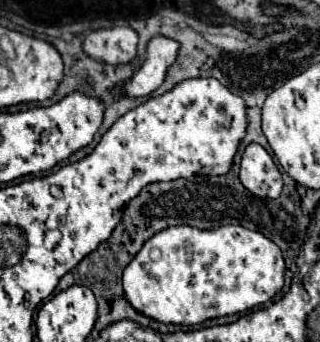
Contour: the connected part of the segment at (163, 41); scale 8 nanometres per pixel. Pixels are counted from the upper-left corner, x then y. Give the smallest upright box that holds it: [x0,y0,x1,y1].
[126,36,178,96]

